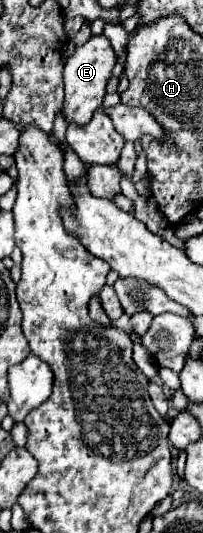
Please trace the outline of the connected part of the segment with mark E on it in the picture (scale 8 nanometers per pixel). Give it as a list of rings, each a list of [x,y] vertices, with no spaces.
[[[92,35],[90,41],[76,47],[74,55],[64,65],[64,87],[66,87],[64,115],[66,115],[66,121],[78,123],[78,125],[84,125],[90,121],[94,109],[102,105],[104,93],[106,93],[106,83],[112,75],[114,65],[116,65],[116,53],[106,35]]]

